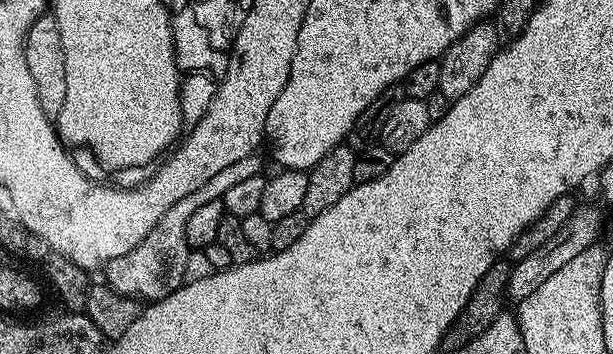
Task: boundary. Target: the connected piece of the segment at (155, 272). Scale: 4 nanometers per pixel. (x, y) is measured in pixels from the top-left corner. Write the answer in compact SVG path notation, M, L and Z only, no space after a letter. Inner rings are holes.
M259 154L246 156L241 158L241 162L233 162L233 166L225 166L225 170L213 174L213 178L205 182L205 186L197 186L193 194L185 194L181 202L169 206L169 210L138 246L129 250L129 254L121 254L106 264L107 277L105 280L110 288L114 292L122 293L123 296L142 298L147 302L163 300L166 296L174 294L178 288L182 288L185 283L183 275L187 272L187 252L189 253L189 245L183 235L189 214L193 214L197 206L205 206L205 202L222 200L225 190L229 190L229 186L234 186L236 182L241 182L250 176L260 175L264 171L261 157L262 155Z

